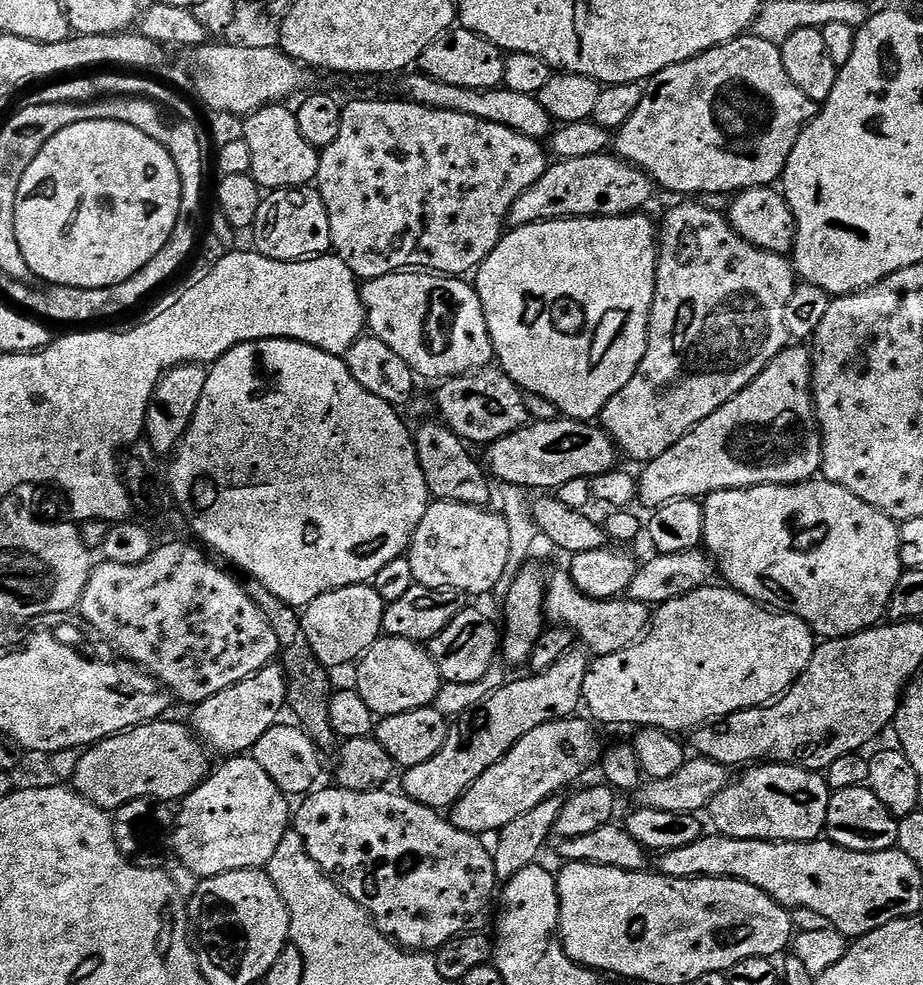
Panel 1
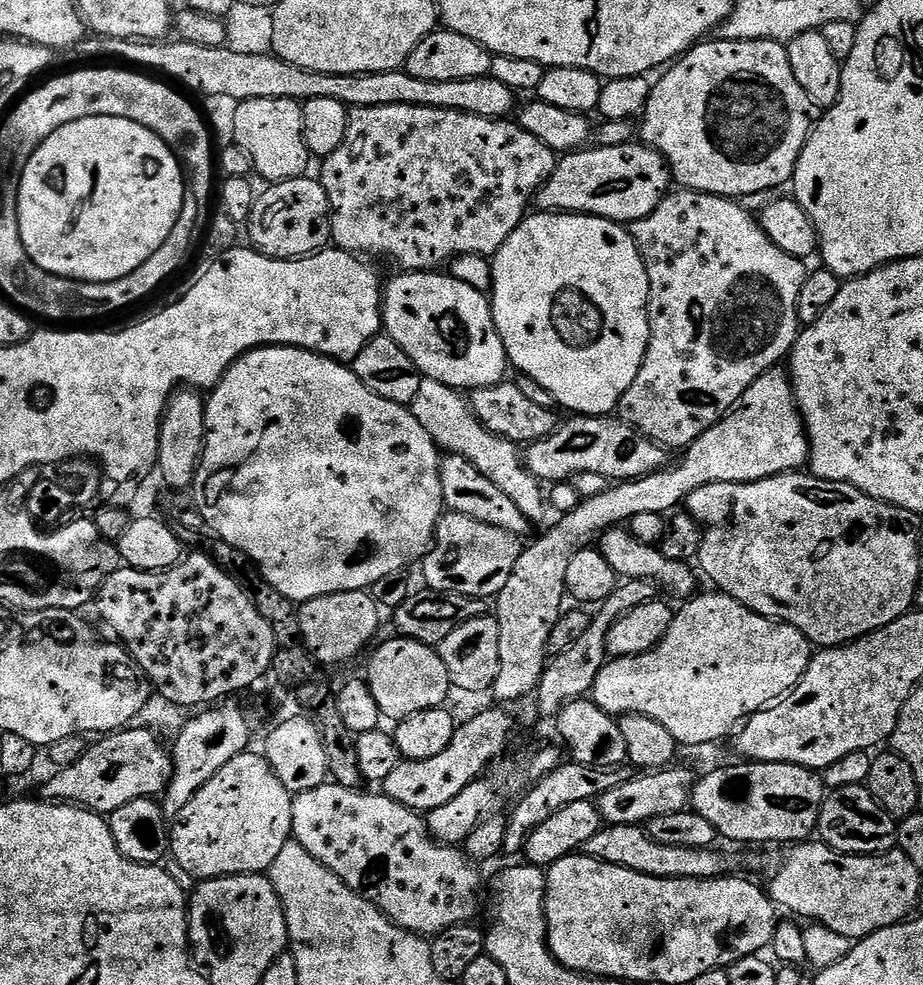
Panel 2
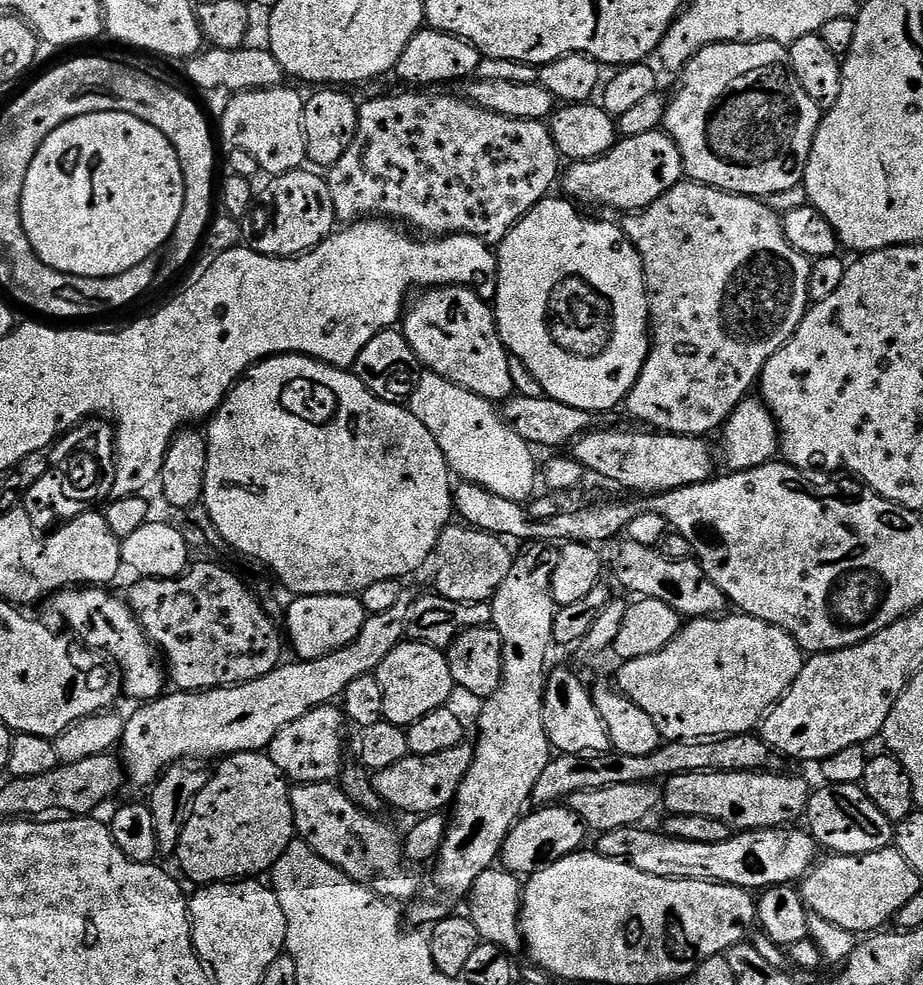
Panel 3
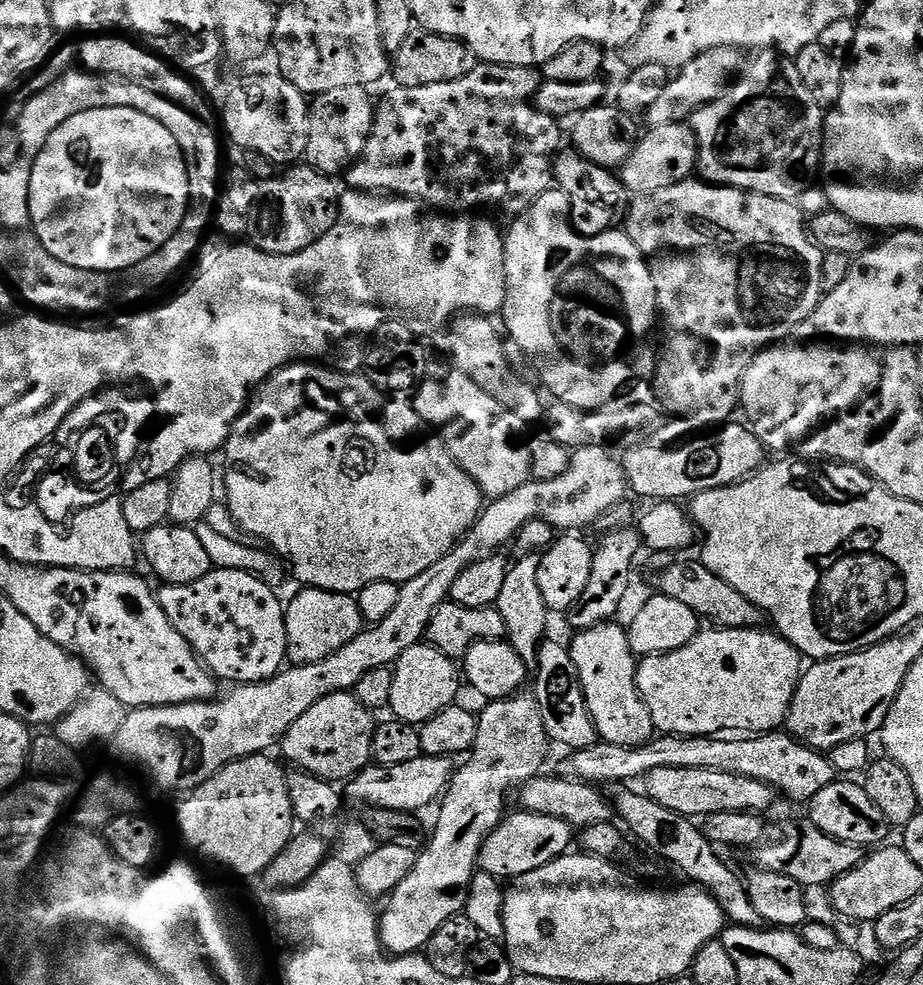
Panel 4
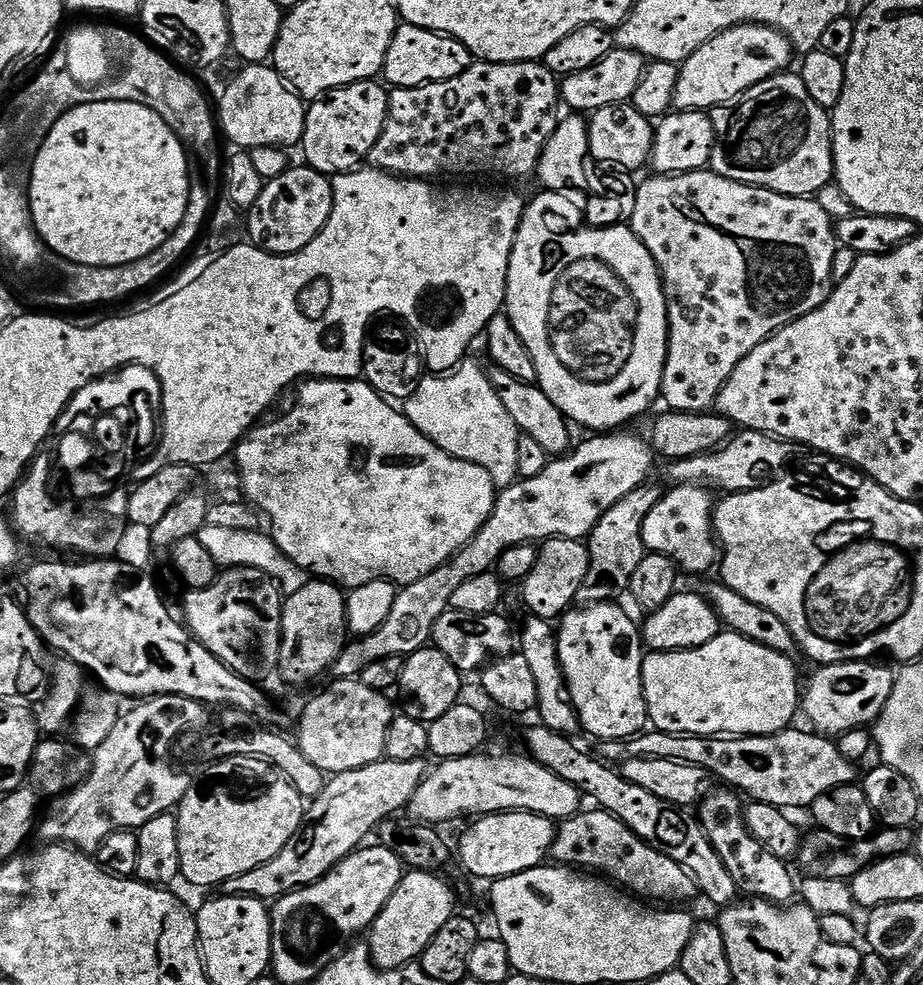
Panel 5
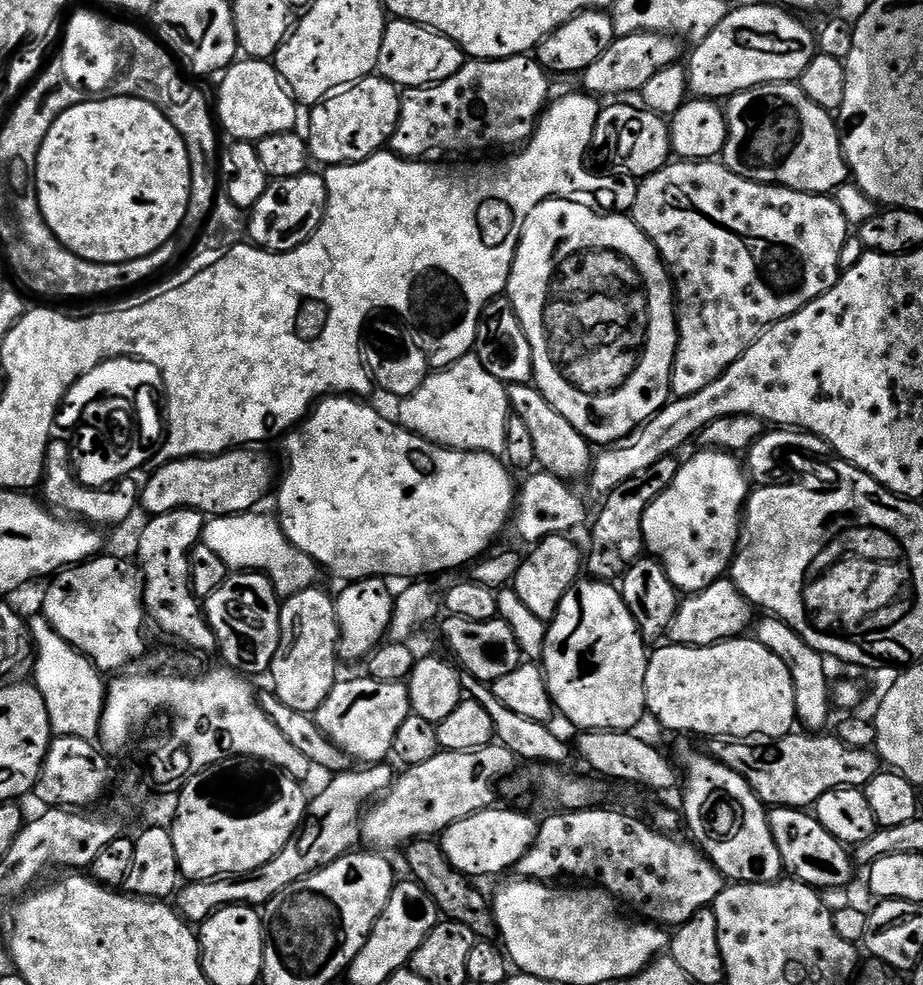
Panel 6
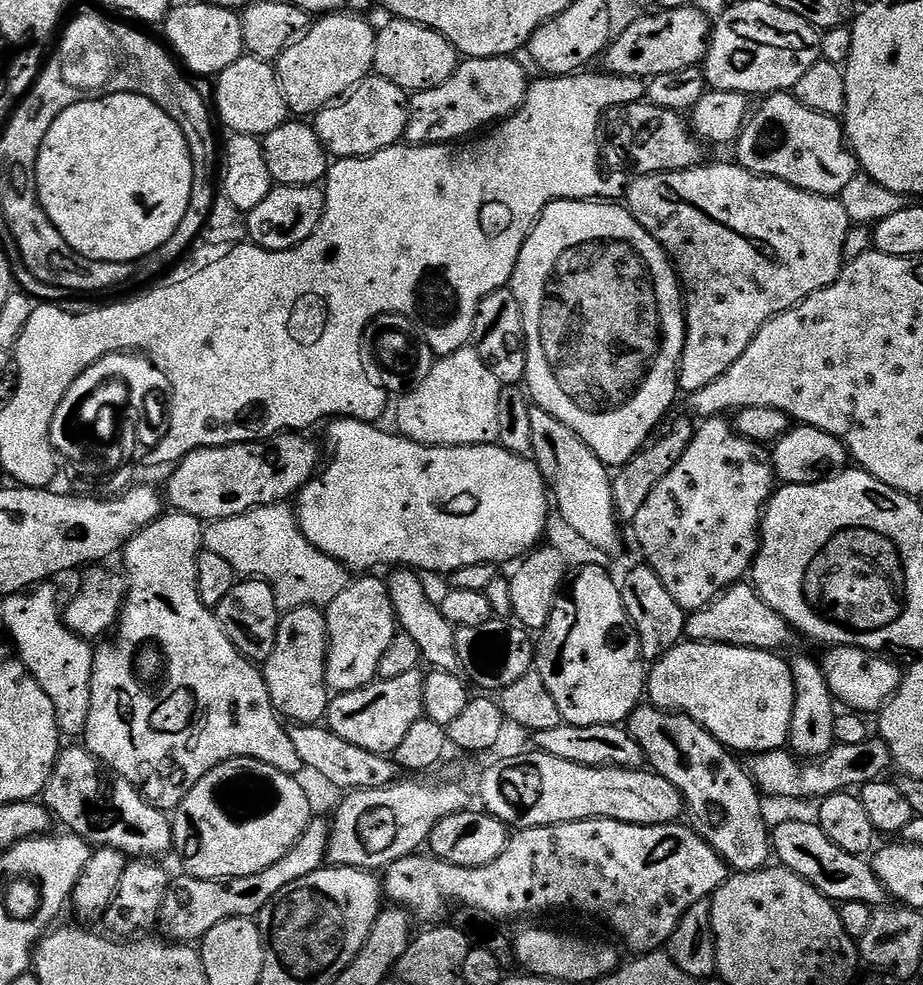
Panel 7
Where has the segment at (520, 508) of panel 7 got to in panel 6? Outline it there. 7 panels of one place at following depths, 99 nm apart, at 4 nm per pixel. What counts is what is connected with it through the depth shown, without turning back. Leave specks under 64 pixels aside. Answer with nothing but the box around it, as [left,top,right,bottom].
[274,394,518,582]

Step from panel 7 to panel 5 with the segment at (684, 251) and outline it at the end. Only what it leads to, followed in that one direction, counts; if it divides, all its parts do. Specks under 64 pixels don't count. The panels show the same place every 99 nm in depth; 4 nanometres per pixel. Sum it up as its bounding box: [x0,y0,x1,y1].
[630,170,838,412]

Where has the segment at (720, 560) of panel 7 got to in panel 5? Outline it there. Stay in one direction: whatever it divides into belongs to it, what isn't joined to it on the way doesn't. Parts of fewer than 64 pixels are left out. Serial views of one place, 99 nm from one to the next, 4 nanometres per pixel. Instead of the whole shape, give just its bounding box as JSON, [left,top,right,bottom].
[644,484,718,572]

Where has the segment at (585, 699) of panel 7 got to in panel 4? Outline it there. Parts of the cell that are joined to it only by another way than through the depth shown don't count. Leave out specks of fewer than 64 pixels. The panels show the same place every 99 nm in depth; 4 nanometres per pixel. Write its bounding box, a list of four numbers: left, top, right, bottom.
[570,622,654,748]

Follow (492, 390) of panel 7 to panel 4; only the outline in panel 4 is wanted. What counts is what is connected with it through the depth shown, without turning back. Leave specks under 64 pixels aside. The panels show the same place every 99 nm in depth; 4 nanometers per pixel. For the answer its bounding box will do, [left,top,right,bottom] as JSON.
[415,371,530,497]

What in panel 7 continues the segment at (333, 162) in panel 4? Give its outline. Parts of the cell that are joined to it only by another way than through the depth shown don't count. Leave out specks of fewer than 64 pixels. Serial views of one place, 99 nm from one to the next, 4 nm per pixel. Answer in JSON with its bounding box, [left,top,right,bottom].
[314,74,409,160]

